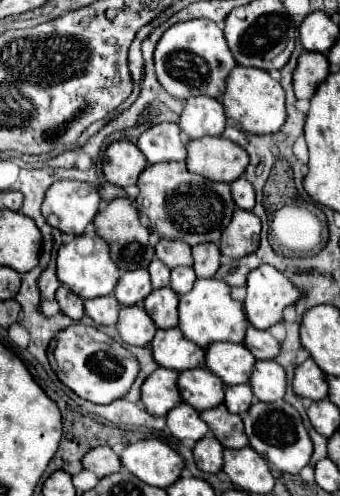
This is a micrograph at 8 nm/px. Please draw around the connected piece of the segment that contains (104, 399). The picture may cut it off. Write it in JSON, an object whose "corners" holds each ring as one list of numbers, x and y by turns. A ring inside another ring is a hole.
{"corners":[[69,326,65,330,61,330,55,338,53,338,53,348,51,348,51,356,55,360,55,374,57,378,69,386,77,396,81,396,83,400,89,400,93,404,109,404,117,398,123,398,127,394,127,390,131,388,135,376,137,376,137,360,115,340,111,340,109,336,105,336,101,330,93,328,93,326]]}

